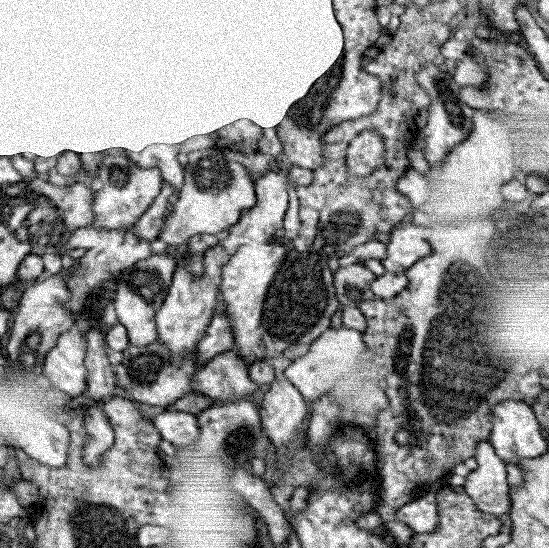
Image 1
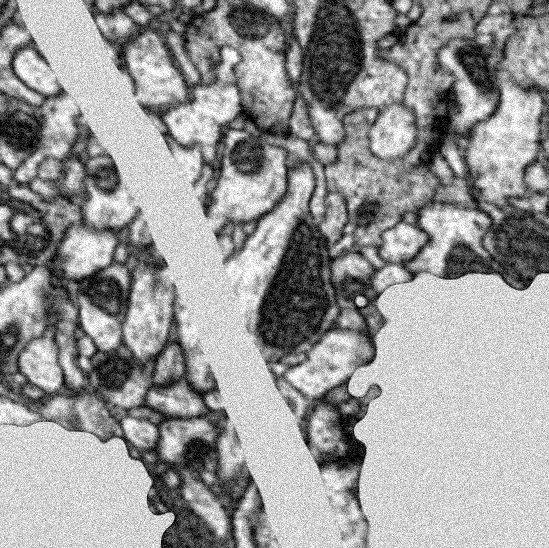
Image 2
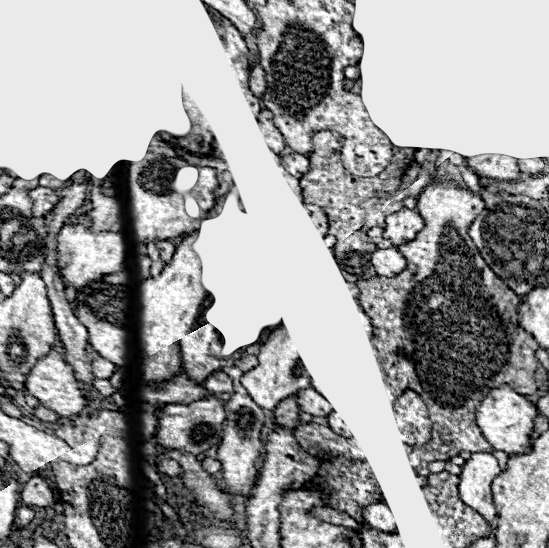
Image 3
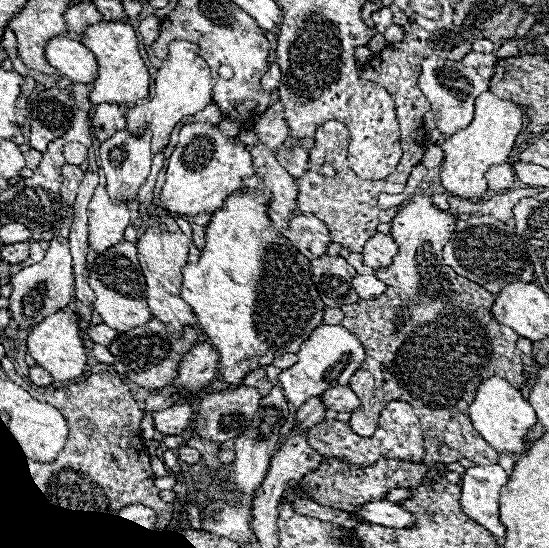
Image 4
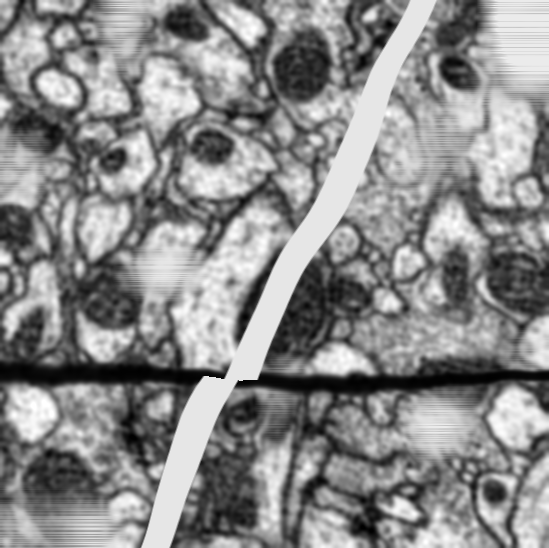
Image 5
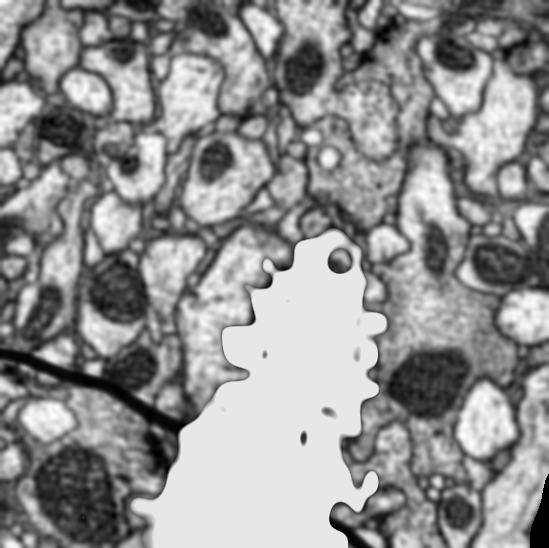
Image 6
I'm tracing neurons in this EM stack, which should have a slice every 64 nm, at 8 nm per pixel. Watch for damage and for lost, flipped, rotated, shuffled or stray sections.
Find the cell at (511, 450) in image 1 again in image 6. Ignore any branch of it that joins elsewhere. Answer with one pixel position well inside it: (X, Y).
(485, 423)

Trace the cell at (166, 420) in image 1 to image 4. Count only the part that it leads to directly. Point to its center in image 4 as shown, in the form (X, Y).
(174, 420)

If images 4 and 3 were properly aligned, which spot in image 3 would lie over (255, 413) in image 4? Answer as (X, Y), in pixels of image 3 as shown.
(229, 421)

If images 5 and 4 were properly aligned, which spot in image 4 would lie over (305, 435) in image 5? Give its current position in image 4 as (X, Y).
(287, 451)

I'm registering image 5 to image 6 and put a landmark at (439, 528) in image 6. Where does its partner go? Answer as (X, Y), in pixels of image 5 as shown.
(476, 509)

